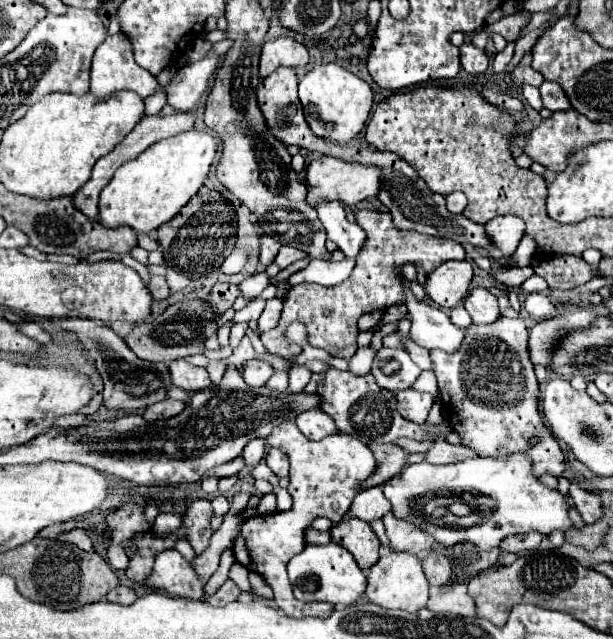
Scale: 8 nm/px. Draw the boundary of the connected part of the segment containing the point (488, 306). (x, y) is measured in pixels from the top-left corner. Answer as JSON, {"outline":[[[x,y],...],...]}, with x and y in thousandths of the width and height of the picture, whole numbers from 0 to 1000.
{"outline":[[[772,451],[759,466],[759,485],[768,491],[772,507],[801,507],[817,495],[811,463],[794,451]]]}

